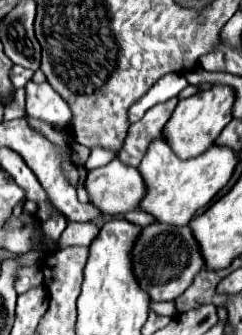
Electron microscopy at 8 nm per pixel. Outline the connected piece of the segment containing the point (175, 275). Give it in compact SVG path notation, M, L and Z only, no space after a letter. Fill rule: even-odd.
M151 223L143 227L139 233L133 249L131 249L131 261L133 261L133 275L143 291L151 297L151 301L173 301L177 299L189 283L193 283L195 275L205 267L199 245L191 233L191 229L185 227L169 227L163 223Z

